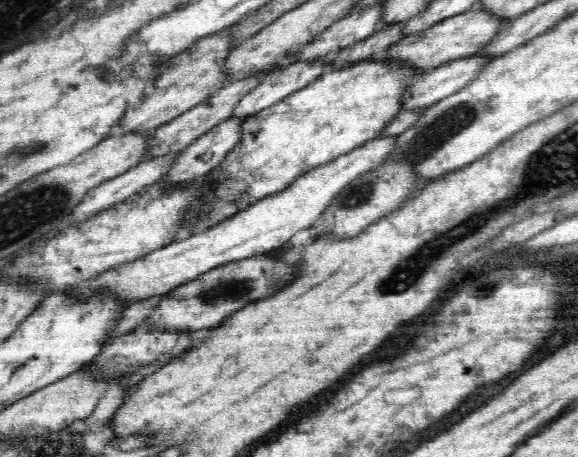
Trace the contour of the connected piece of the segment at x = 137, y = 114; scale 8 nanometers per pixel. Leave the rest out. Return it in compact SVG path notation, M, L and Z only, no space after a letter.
M231 27L205 36L205 38L197 40L195 44L197 44L197 48L187 48L185 52L168 63L171 64L169 72L165 72L159 78L159 84L153 88L153 92L149 92L149 96L145 96L145 100L141 100L141 104L137 108L131 108L125 112L125 116L121 116L113 133L147 132L153 134L161 125L190 111L201 101L207 100L209 95L217 92L217 89L226 85L225 60L235 48L235 45L231 45Z

